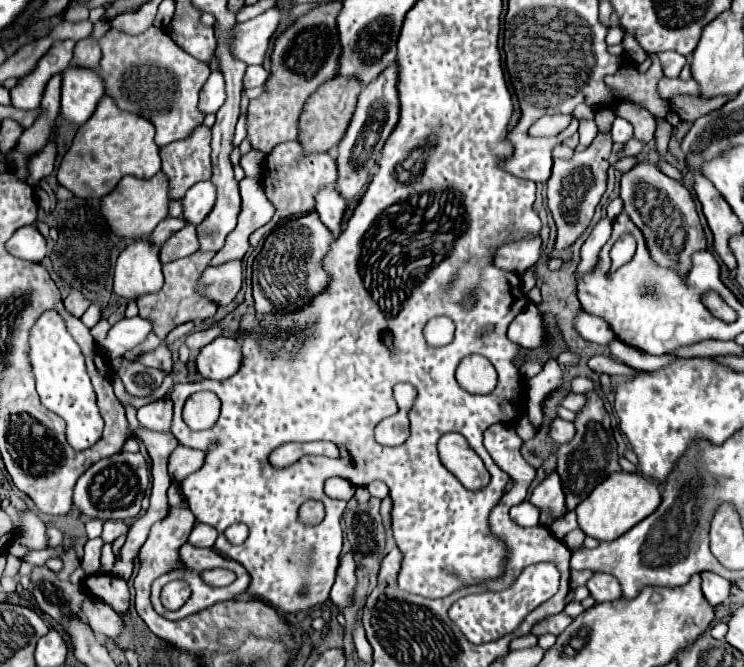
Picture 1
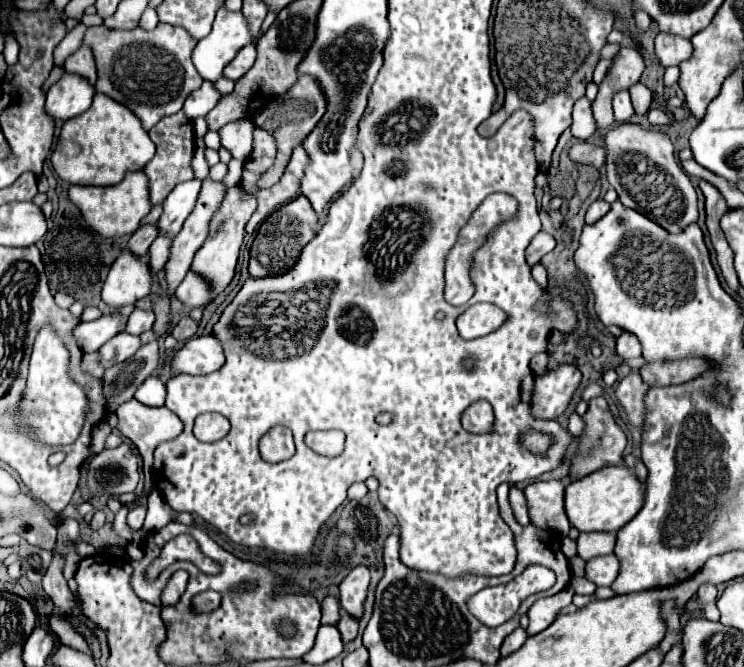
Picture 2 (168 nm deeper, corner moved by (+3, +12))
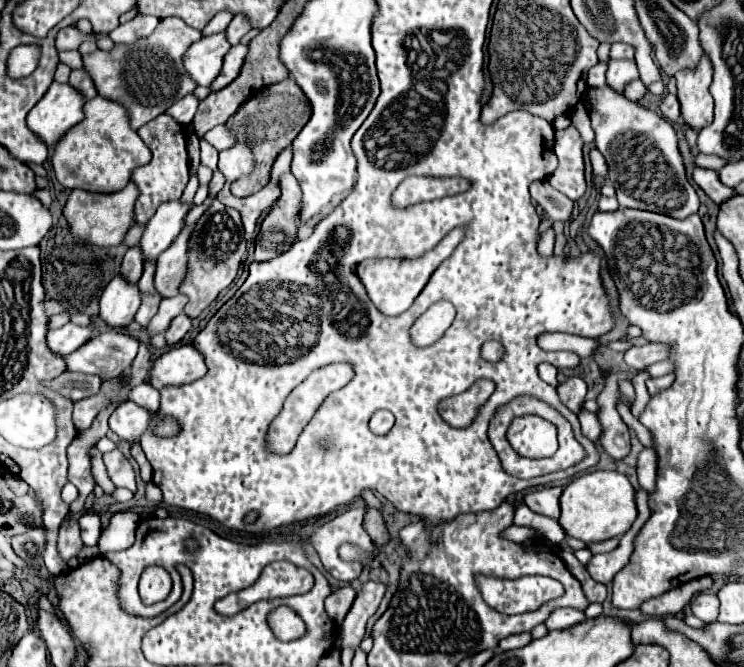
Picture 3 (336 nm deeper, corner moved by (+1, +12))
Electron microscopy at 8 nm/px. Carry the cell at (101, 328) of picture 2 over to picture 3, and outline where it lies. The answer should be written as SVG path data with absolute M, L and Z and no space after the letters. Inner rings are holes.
M69 322L63 328L57 328L57 330L49 332L47 334L47 344L53 352L59 352L59 354L67 356L67 354L79 350L83 344L87 344L95 336L97 336L97 332L95 332L93 324L77 326L73 322Z

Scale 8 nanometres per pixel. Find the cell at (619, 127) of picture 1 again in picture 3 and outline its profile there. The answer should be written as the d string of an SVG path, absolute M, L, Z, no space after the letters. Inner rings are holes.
M609 60L607 86L613 88L615 92L623 94L625 86L637 78L639 78L639 74L637 74L637 66L633 60Z

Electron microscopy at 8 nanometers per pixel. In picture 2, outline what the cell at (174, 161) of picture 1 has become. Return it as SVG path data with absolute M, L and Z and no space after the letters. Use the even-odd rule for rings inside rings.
M177 112L175 116L165 116L161 118L151 130L149 138L157 146L157 154L153 160L143 168L145 176L149 178L149 196L151 196L151 206L161 204L167 194L181 182L187 182L193 178L191 170L191 160L193 160L193 150L195 150L195 134L193 134L193 124L189 118L185 118L183 112Z

